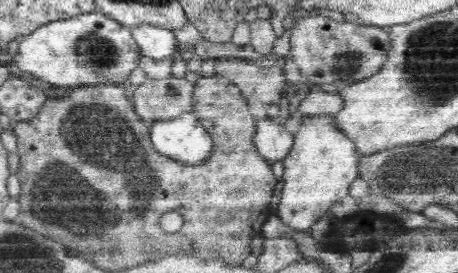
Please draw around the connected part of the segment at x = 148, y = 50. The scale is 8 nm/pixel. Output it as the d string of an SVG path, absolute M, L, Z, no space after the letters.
M142 24L130 27L130 31L141 49L142 56L163 60L176 55L181 48L172 30L165 30L152 24Z

